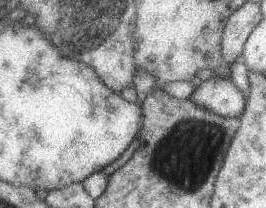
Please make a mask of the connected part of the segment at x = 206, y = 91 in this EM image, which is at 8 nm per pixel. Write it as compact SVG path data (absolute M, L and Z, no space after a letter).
M220 76L201 81L189 100L223 118L240 117L248 101L235 84Z

